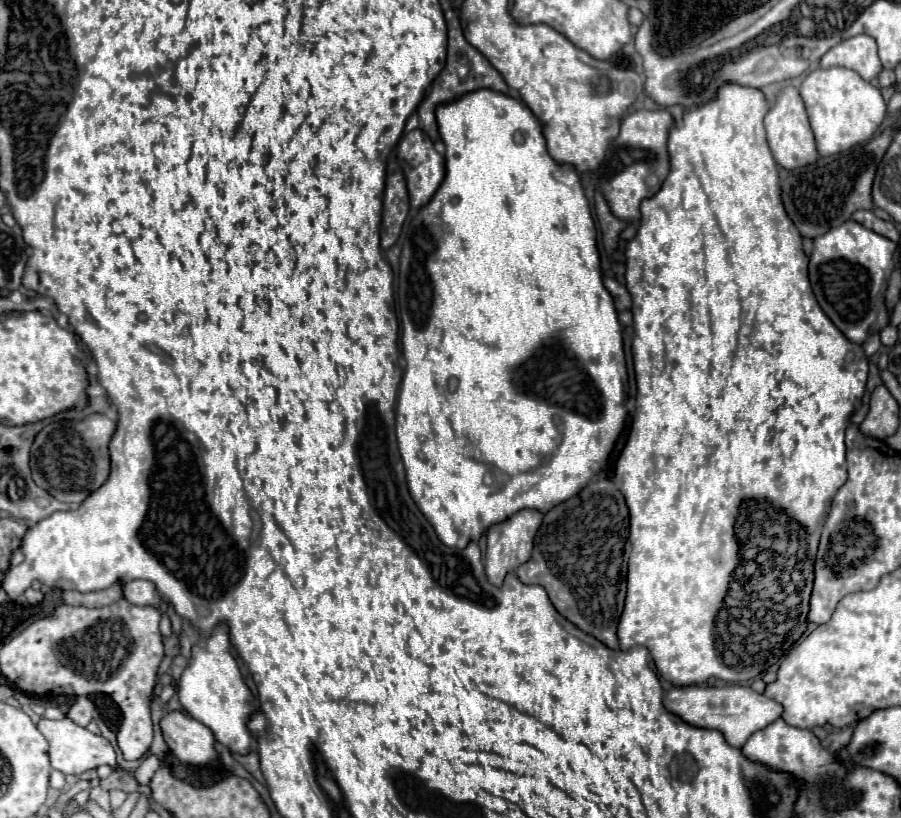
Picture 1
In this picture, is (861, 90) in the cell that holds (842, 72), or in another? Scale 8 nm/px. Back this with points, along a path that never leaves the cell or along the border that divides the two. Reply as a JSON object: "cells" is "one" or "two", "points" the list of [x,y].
{"cells":"one","points":[[861,88]]}

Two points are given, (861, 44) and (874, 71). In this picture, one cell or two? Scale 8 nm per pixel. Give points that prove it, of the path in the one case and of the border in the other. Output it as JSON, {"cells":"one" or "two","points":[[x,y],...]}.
{"cells":"one","points":[[871,54]]}

